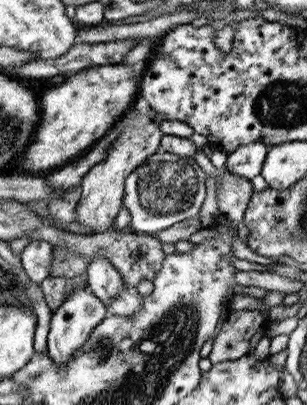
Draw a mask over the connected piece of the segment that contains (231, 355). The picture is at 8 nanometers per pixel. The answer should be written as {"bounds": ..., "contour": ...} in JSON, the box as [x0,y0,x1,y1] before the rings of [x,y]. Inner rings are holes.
{"bounds":[208,311,268,363],"contour":[[[232,311],[228,313],[220,331],[213,337],[212,350],[208,356],[211,363],[234,361],[250,354],[250,340],[255,333],[265,330],[267,323],[268,318],[261,311]]]}

